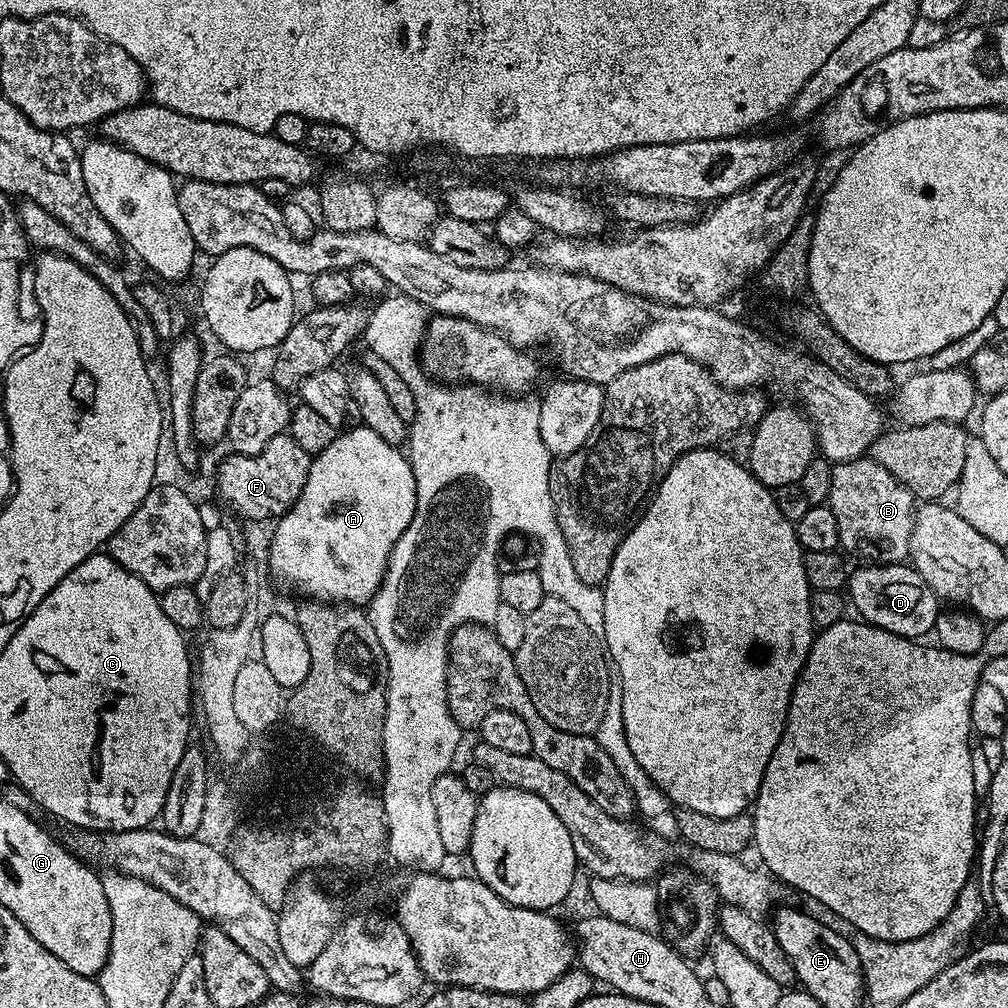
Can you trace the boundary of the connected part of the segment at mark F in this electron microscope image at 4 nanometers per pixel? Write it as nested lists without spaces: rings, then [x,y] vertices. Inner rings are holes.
[[[287,434],[275,436],[262,452],[253,456],[228,454],[220,464],[216,488],[220,496],[245,521],[284,516],[298,502],[310,474],[313,457]]]

